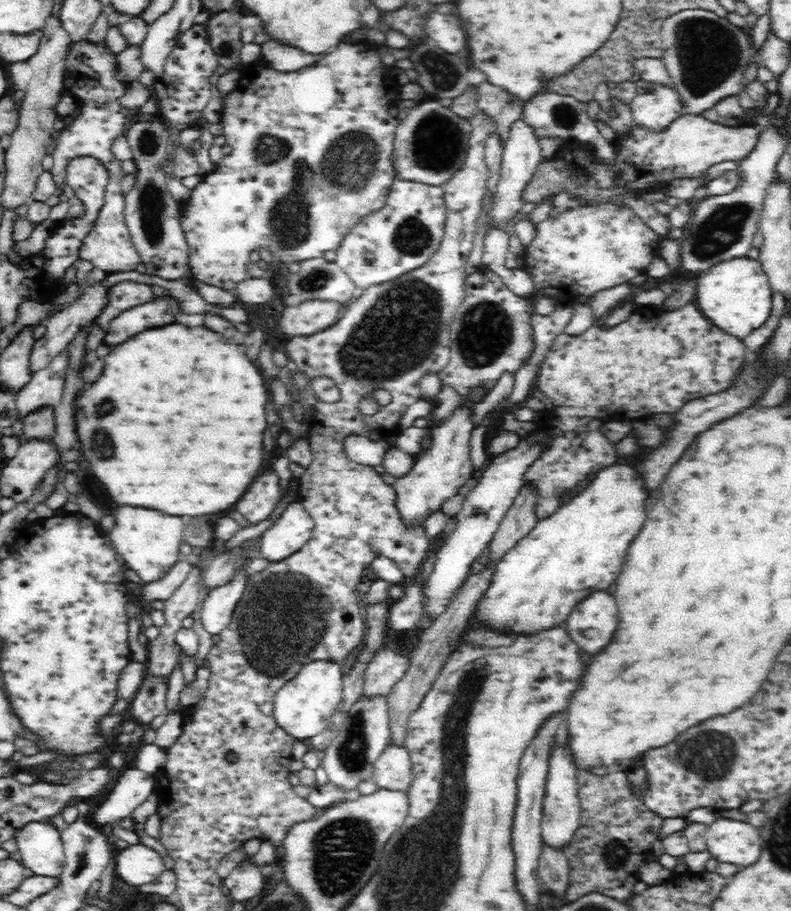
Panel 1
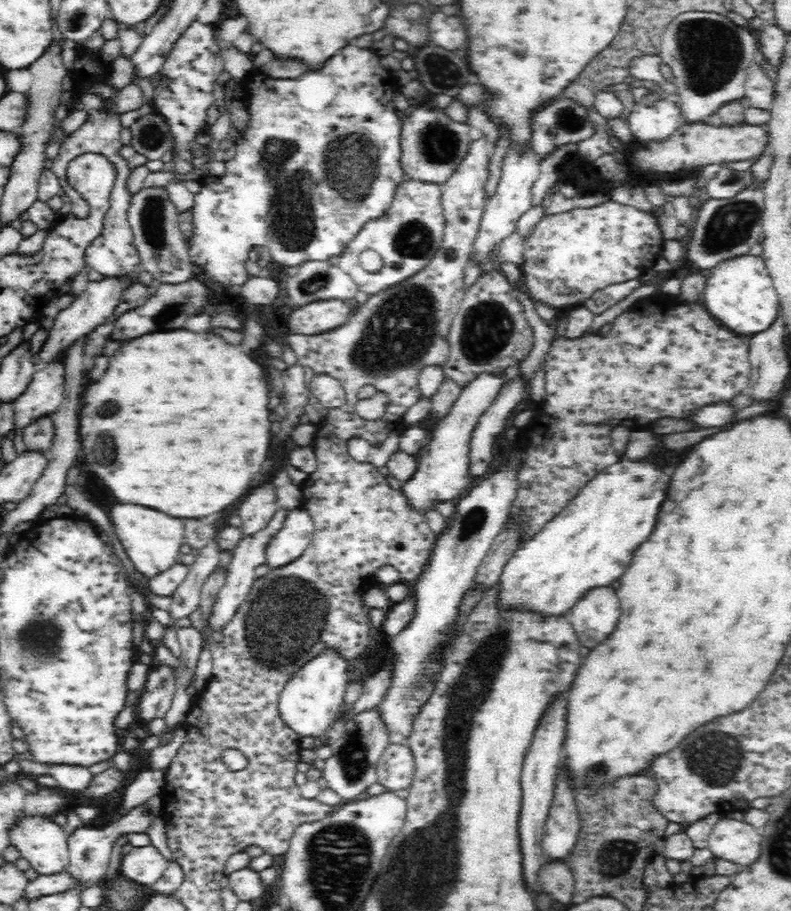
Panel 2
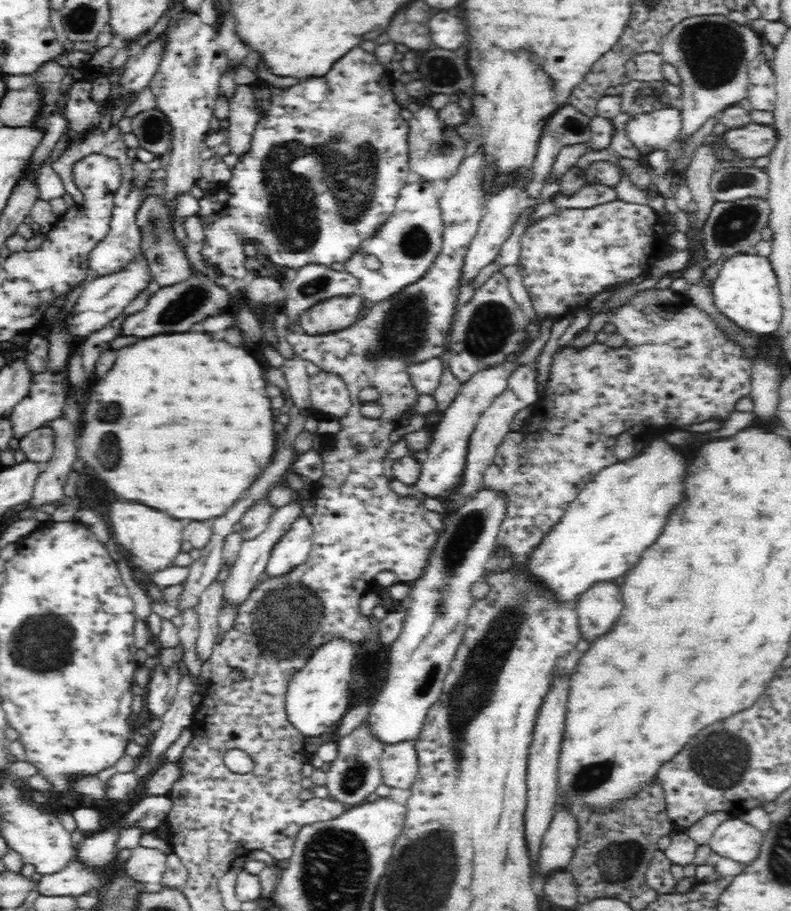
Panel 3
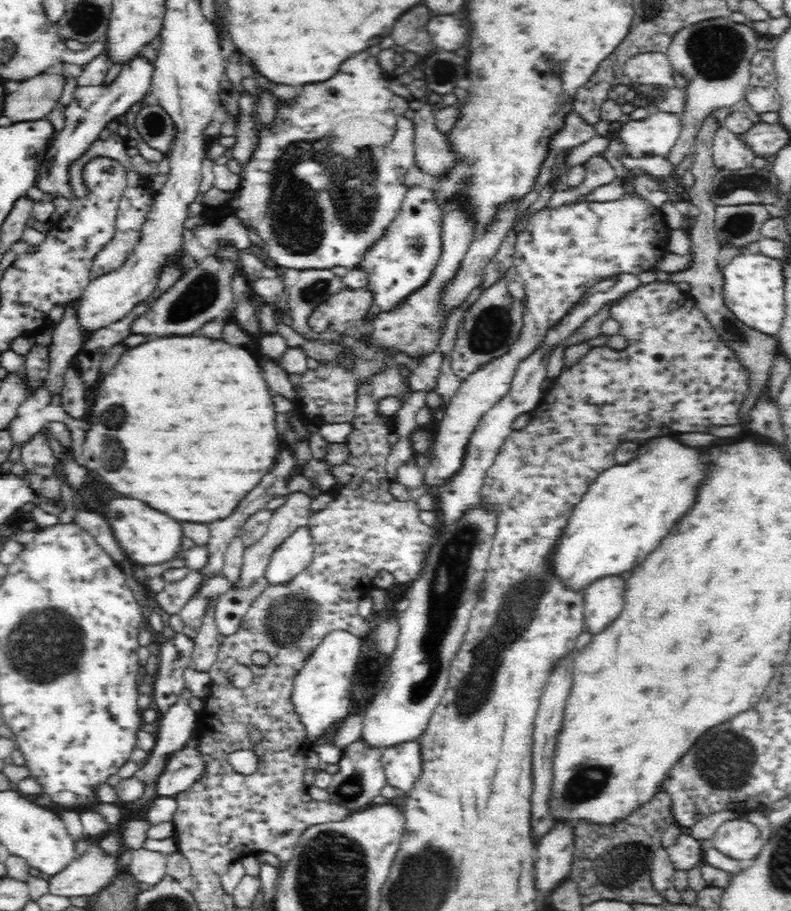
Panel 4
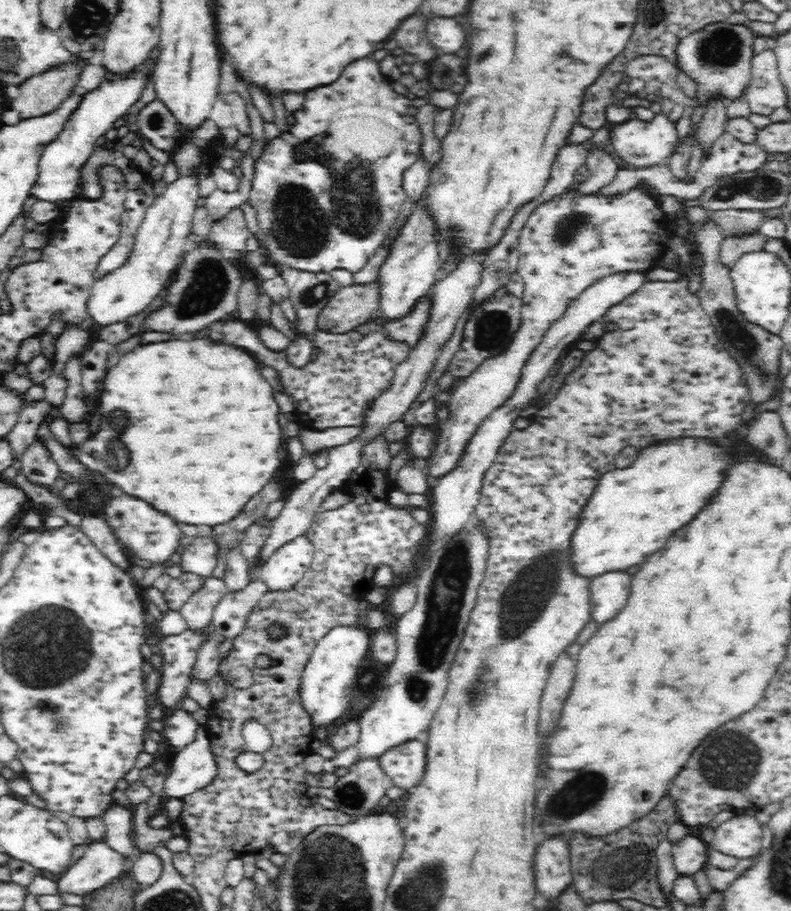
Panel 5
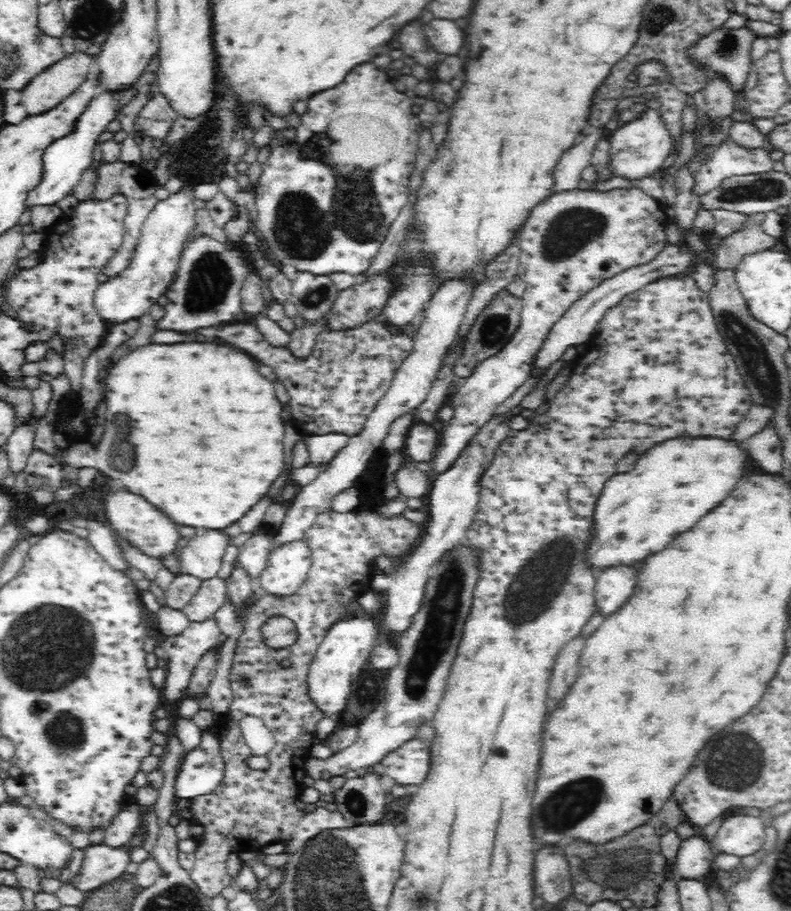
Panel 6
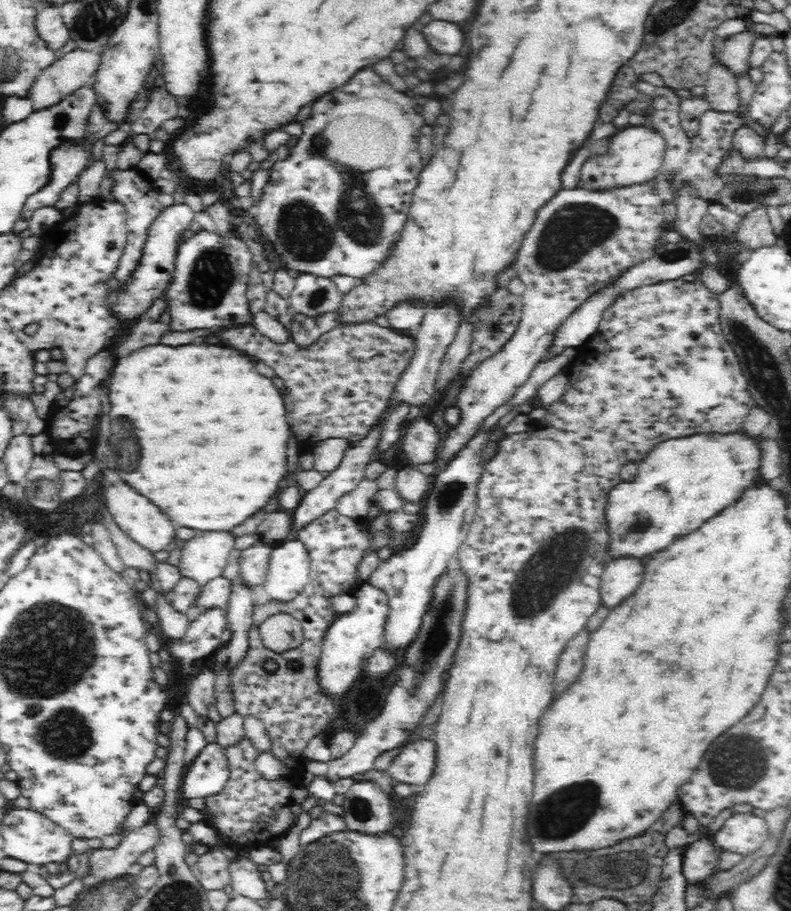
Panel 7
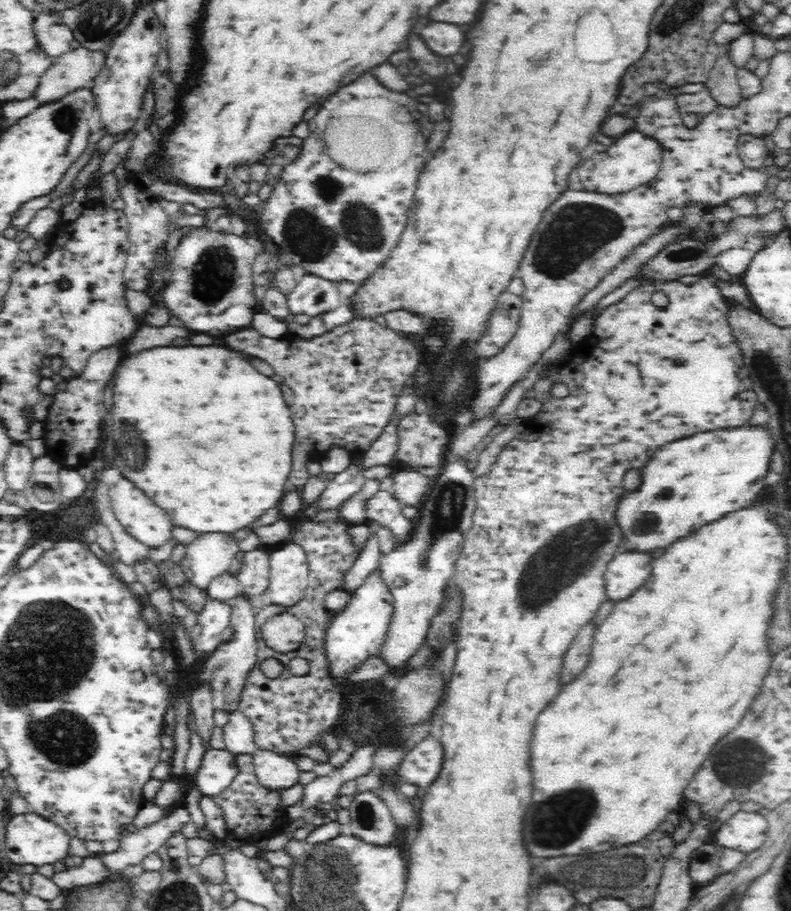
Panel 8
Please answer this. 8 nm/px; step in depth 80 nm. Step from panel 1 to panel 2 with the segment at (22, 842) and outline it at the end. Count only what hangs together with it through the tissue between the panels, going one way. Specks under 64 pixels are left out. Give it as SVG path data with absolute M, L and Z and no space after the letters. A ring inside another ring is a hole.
M34 814L20 815L8 832L10 845L20 851L22 858L28 860L30 866L43 875L58 874L66 870L70 864L68 857L68 836L66 828L50 816Z

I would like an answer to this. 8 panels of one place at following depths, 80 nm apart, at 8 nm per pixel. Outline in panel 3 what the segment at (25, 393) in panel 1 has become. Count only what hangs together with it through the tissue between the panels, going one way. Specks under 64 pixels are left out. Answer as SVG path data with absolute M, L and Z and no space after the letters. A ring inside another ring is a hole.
M44 372L33 377L28 396L14 407L12 416L8 418L14 438L20 441L26 438L28 432L38 430L62 416L65 406L64 376L65 373Z

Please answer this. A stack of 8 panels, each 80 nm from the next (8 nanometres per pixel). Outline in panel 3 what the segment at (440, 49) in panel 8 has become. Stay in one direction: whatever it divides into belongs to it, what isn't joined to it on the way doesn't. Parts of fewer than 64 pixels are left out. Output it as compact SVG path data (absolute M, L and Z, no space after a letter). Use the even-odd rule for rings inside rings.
M440 12L440 14L432 16L427 27L430 28L432 42L438 48L458 50L466 42L466 28L464 28L462 20L448 12Z

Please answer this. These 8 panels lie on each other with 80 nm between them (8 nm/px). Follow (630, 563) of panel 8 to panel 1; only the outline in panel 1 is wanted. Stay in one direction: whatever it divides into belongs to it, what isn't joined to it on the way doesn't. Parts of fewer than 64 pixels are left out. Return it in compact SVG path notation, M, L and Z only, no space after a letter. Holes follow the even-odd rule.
M606 590L592 591L564 620L568 633L581 650L596 654L612 638L618 626L618 603Z

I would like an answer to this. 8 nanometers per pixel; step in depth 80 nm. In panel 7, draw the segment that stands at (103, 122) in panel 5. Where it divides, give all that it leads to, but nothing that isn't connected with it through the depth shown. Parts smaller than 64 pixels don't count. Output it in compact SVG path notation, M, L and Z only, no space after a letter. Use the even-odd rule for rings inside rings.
M88 138L82 144L63 143L60 148L56 148L52 152L52 180L36 194L28 197L24 209L20 212L19 220L29 220L32 218L33 213L38 208L46 206L54 206L54 203L59 200L60 193L72 182L79 179L82 170L90 164L90 143Z

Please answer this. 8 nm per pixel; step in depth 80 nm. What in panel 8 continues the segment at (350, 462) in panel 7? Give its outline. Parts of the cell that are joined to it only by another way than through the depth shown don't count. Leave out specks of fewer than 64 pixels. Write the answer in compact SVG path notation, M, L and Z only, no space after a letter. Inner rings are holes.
M352 456L352 464L348 470L335 475L328 476L326 491L323 500L318 506L312 506L310 510L303 509L304 518L311 520L311 516L320 509L336 508L348 500L351 500L362 486L366 484L367 478L364 477L364 470L359 467L360 456Z

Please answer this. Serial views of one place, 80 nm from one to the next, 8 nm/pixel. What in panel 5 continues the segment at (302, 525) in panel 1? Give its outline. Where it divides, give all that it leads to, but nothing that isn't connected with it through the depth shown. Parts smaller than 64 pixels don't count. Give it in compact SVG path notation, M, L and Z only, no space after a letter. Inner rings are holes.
M298 536L278 547L259 568L258 577L272 592L288 592L303 579L314 556L313 544Z

